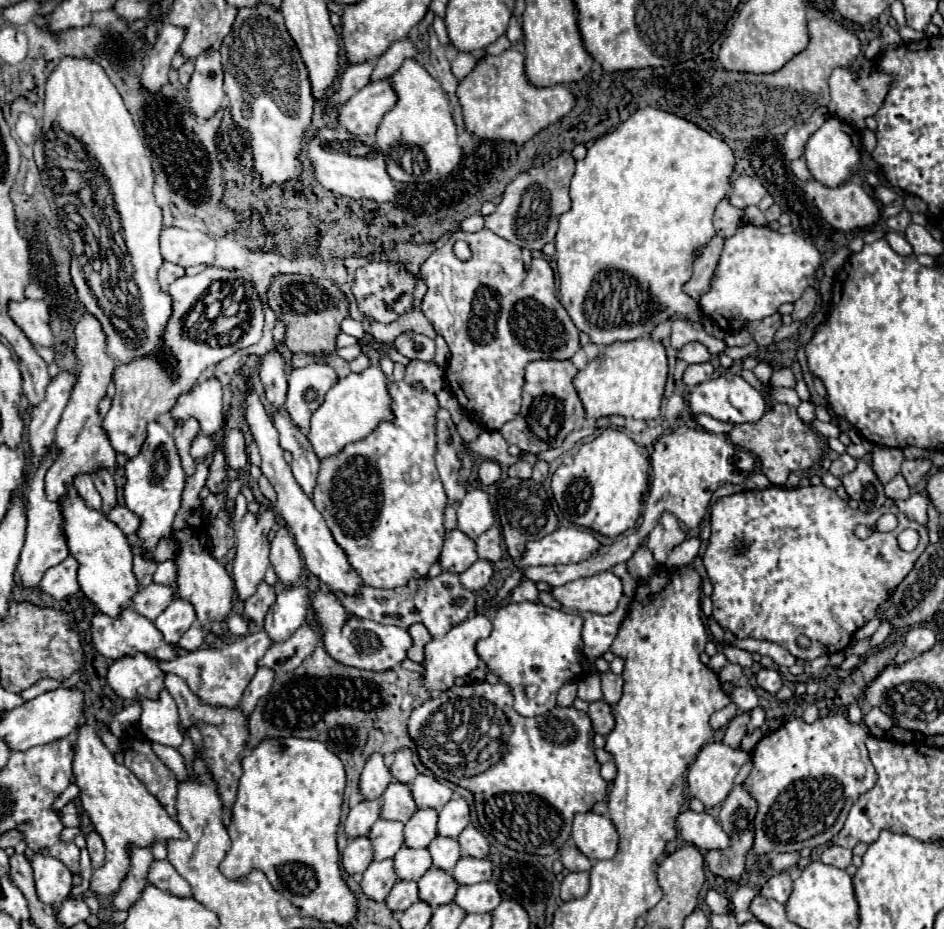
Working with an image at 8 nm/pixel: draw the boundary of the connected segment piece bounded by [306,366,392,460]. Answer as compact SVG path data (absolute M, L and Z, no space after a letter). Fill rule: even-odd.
M368 366L360 374L354 374L354 372L348 374L328 390L324 402L310 418L310 430L306 432L306 436L312 442L312 448L318 460L324 460L340 454L346 444L366 438L376 428L376 422L384 418L392 418L388 410L386 374L380 370L380 366Z

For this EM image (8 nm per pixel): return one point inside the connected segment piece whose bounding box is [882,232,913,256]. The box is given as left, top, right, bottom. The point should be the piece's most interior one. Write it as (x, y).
(897, 241)

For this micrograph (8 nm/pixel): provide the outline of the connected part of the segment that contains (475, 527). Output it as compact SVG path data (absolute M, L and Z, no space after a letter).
M482 490L466 492L466 496L460 502L460 508L456 510L456 522L458 522L456 528L462 530L472 540L484 534L494 524L488 494Z

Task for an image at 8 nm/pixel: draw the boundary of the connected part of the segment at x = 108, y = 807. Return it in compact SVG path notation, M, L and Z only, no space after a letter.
M80 724L76 728L76 744L74 744L74 760L72 760L72 772L74 772L74 784L80 788L80 800L86 816L92 820L96 832L102 836L106 844L106 862L100 868L92 870L90 878L90 892L94 894L114 894L120 888L120 882L124 880L124 874L128 872L128 846L152 846L154 840L166 842L168 838L184 838L184 830L180 830L180 824L166 814L166 810L156 802L152 794L148 794L146 786L124 766L118 764L112 756L112 752L104 746L100 734L96 732L96 726L92 724Z

